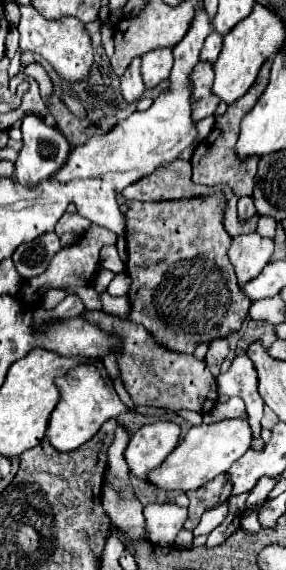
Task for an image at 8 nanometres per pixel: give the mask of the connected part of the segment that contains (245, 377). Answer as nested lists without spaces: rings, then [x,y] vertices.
[[[237,355],[227,373],[217,377],[217,389],[223,395],[237,395],[245,401],[249,423],[253,429],[253,437],[261,437],[261,417],[263,417],[263,399],[257,393],[257,371],[253,361],[247,355]]]

